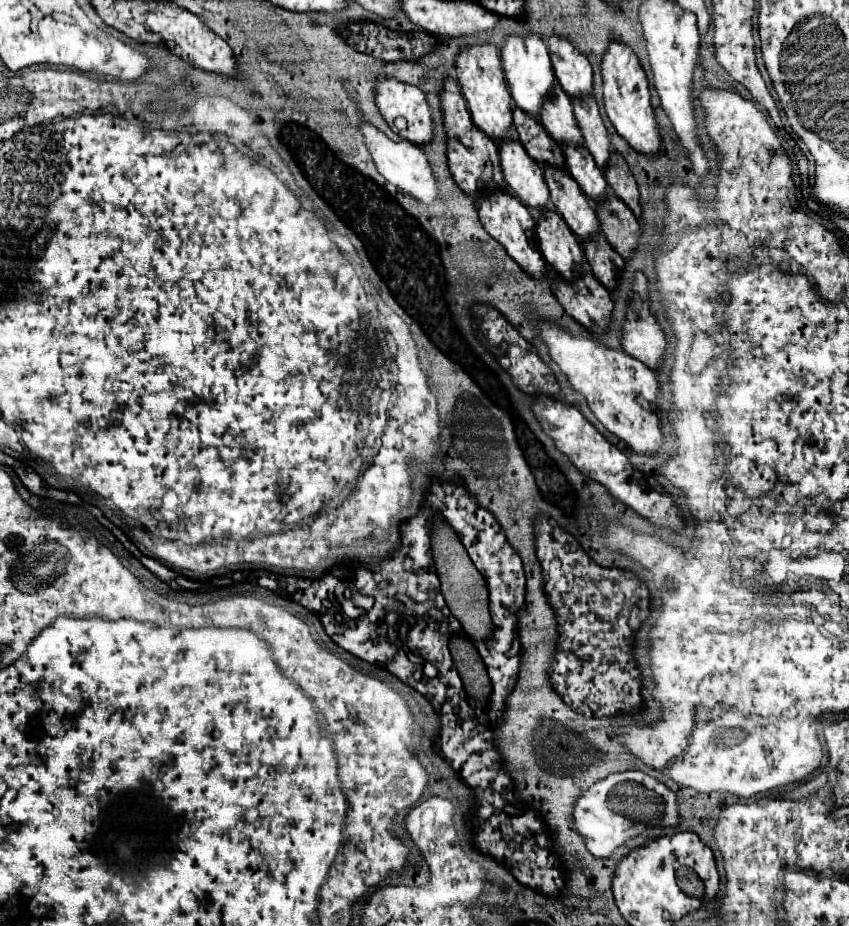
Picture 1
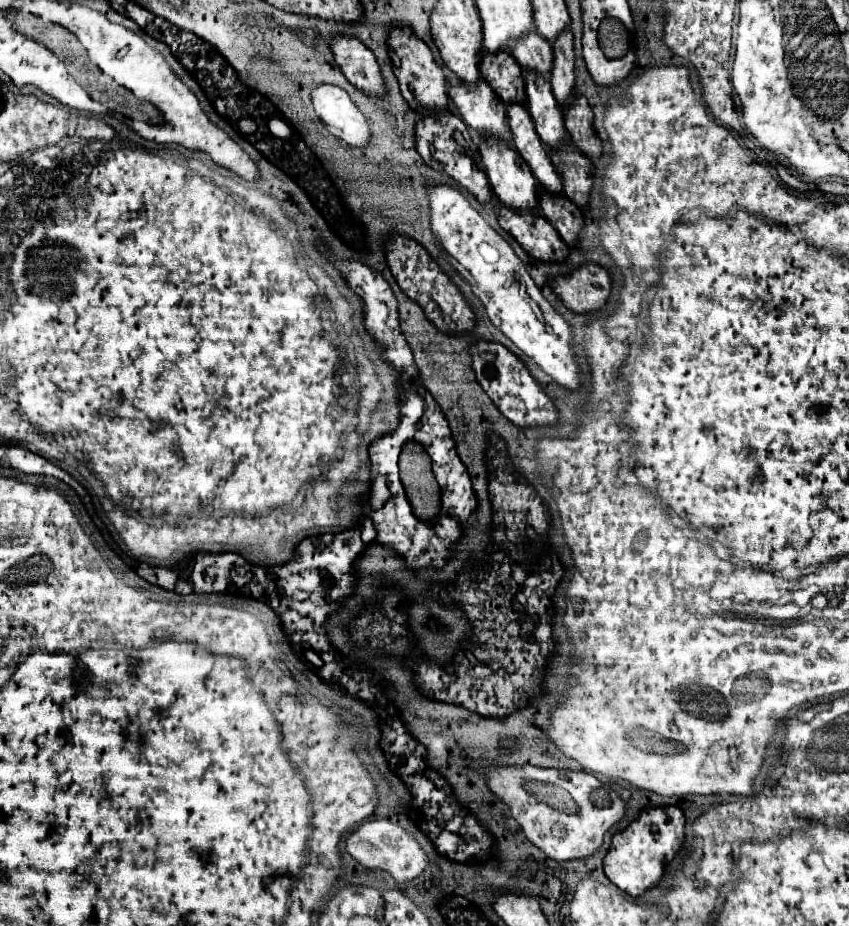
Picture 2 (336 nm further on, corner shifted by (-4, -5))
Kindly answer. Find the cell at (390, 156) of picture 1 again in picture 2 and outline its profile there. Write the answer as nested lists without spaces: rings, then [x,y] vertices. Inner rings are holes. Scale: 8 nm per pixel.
[[[319,84],[311,92],[315,114],[327,130],[349,146],[365,146],[369,142],[369,126],[349,94],[331,84]]]

